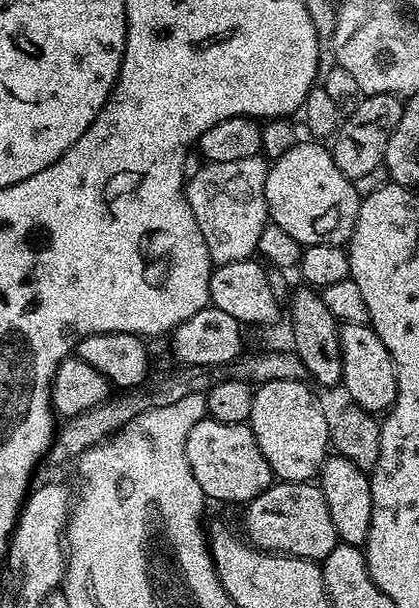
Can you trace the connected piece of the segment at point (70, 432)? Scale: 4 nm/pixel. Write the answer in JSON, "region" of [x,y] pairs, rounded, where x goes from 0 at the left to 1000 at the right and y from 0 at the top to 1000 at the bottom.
{"region":[[[695,574],[644,576],[616,582],[580,581],[537,600],[422,600],[415,609],[396,609],[356,617],[329,633],[298,637],[270,646],[229,671],[186,679],[184,684],[155,689],[131,709],[129,725],[122,727],[115,753],[134,763],[184,755],[215,734],[246,727],[284,707],[301,696],[310,696],[325,684],[339,683],[363,671],[391,671],[420,664],[427,658],[453,650],[492,648],[520,630],[539,623],[582,625],[606,635],[625,633],[649,625],[711,625],[733,620],[723,594]]]}

